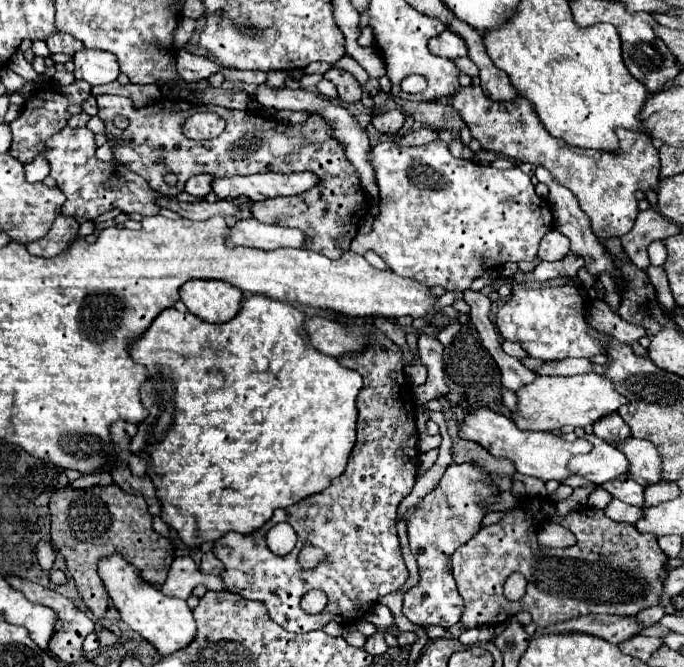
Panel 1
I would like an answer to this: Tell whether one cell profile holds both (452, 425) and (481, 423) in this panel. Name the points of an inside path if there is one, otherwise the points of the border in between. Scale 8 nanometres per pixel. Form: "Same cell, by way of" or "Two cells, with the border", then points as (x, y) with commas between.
Two cells, with the border (459, 423), (459, 437), (478, 443), (498, 460), (504, 459), (512, 462)

